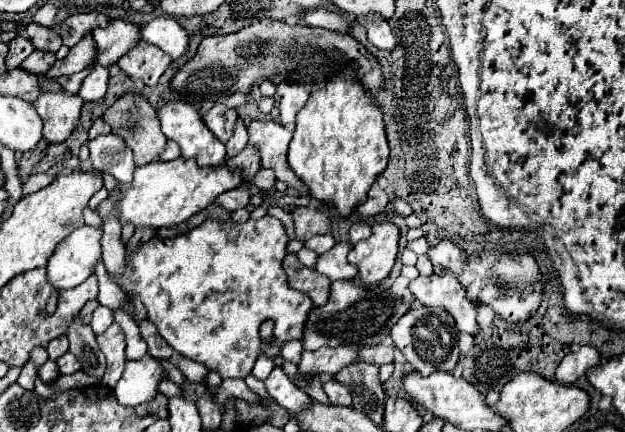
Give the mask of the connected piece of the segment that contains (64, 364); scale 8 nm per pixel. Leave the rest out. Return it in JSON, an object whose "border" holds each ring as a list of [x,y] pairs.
{"border":[[[66,352],[64,356],[60,356],[60,358],[56,360],[56,364],[58,364],[58,368],[60,368],[60,374],[74,374],[74,372],[80,370],[80,362],[78,362],[76,356],[70,354],[70,352]]]}

